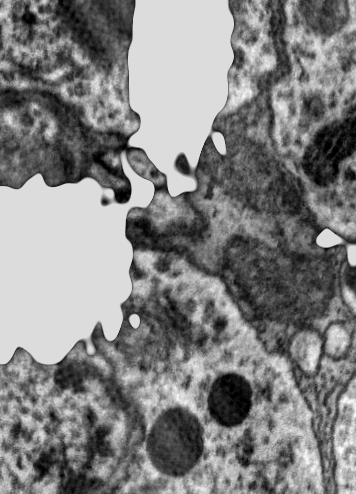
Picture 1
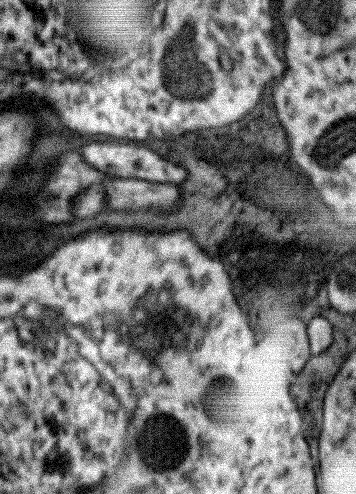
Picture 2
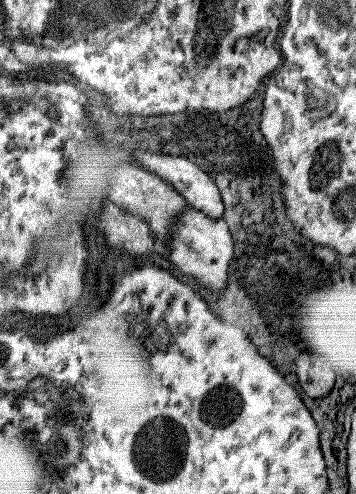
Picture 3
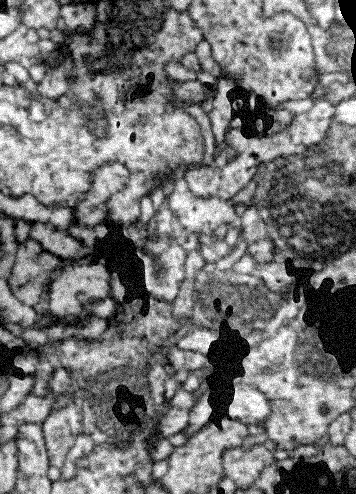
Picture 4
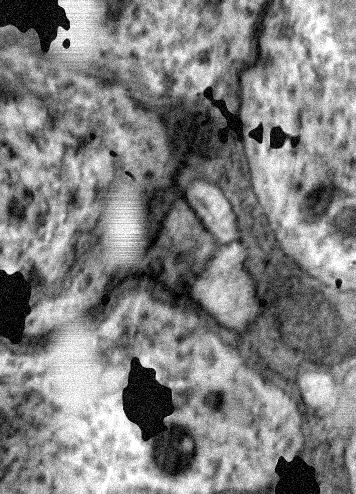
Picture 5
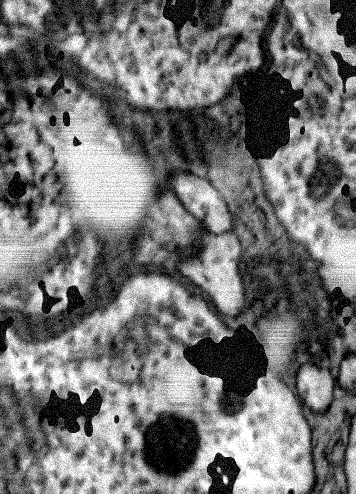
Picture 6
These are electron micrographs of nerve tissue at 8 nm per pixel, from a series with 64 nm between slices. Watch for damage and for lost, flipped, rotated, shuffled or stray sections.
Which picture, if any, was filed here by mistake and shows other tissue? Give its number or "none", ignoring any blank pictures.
4

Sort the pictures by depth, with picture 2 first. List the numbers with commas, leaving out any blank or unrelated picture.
2, 1, 3, 6, 5

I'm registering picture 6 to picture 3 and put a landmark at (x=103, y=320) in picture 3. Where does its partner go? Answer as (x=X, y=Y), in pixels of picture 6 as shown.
(x=98, y=310)

